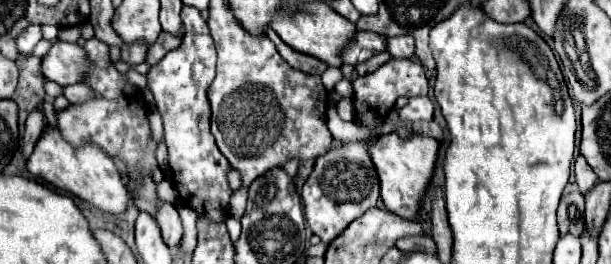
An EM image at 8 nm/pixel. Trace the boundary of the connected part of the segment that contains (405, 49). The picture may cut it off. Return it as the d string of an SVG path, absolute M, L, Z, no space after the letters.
M394 36L388 38L388 52L392 58L414 58L414 38L412 36Z

